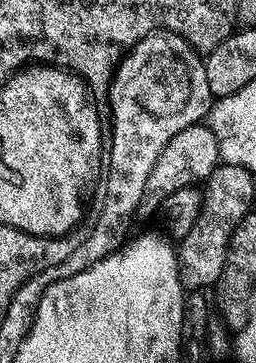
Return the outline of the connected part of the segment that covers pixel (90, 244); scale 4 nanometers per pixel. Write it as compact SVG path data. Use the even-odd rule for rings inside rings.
M164 30L144 36L135 47L121 60L113 75L111 85L111 101L113 100L113 142L107 146L107 164L109 160L109 178L104 181L106 198L99 215L97 228L89 228L88 236L81 246L76 247L60 265L65 274L83 272L95 262L116 252L127 239L129 215L132 217L141 201L145 189L145 180L149 171L155 166L159 154L163 154L163 146L179 134L179 130L187 130L187 126L202 123L208 117L215 97L211 94L211 86L207 86L207 70L204 59L195 51L192 44L179 39L174 32Z

